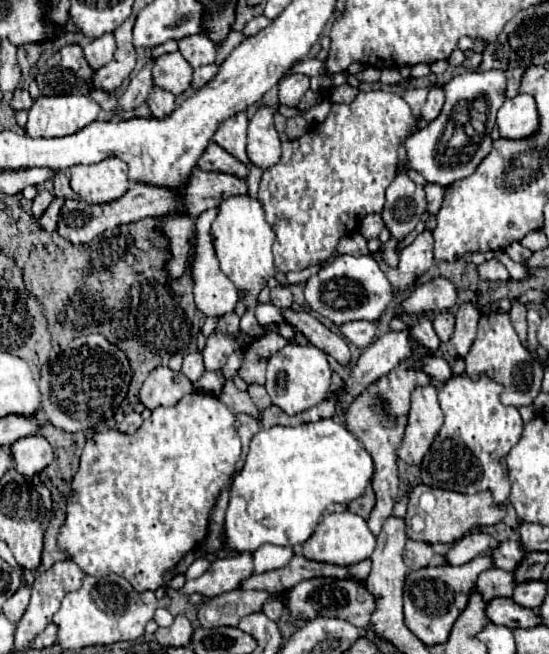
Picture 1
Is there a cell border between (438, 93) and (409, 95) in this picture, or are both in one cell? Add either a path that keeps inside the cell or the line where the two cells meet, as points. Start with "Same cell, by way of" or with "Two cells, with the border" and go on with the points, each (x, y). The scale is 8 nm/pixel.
Two cells, with the border (423, 119), (421, 117), (421, 111), (424, 107), (424, 104), (426, 103), (428, 92), (432, 89), (432, 86)

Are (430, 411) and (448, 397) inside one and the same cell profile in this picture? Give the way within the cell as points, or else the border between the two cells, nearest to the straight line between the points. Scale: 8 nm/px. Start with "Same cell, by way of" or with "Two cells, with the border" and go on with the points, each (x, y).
Two cells, with the border (418, 468), (422, 464), (424, 456), (430, 451), (430, 446), (436, 440), (436, 436), (444, 423), (444, 413), (438, 402), (437, 386)

